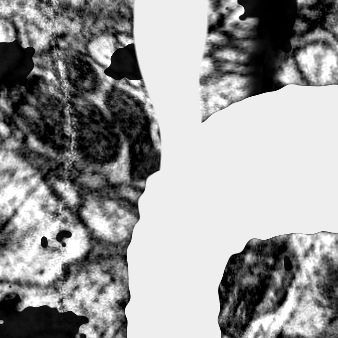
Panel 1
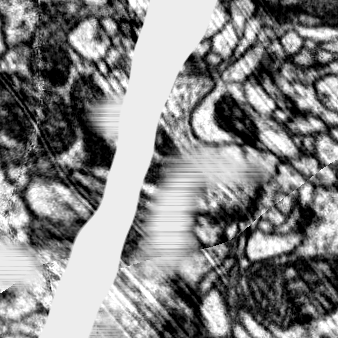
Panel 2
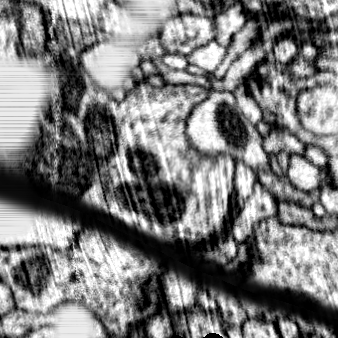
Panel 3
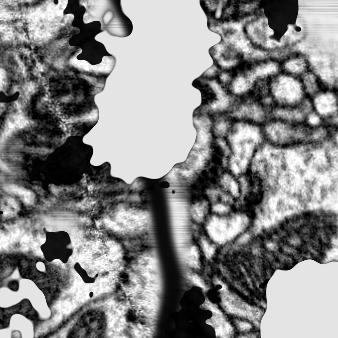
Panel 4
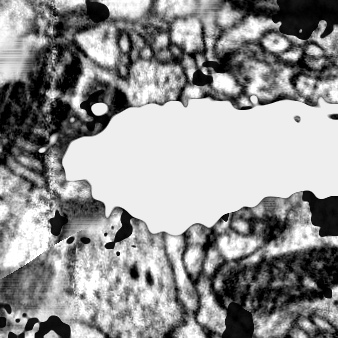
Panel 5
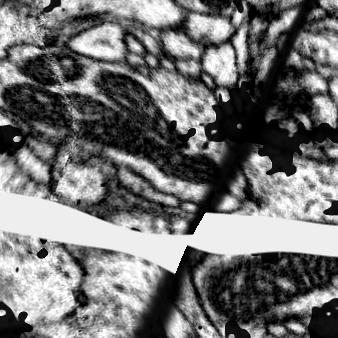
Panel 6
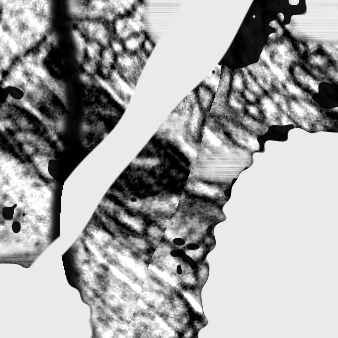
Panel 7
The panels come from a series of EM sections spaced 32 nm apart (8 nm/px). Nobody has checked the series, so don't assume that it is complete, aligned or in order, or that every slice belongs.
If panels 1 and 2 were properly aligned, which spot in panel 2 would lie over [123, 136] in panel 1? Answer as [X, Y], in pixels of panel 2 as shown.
[77, 132]

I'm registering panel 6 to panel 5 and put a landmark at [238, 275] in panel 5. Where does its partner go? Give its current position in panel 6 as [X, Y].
[216, 273]

